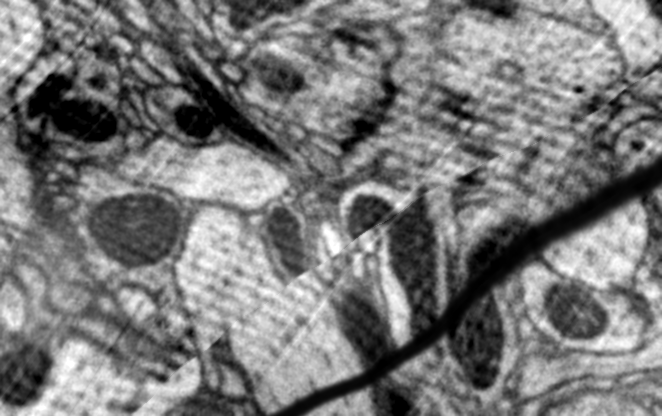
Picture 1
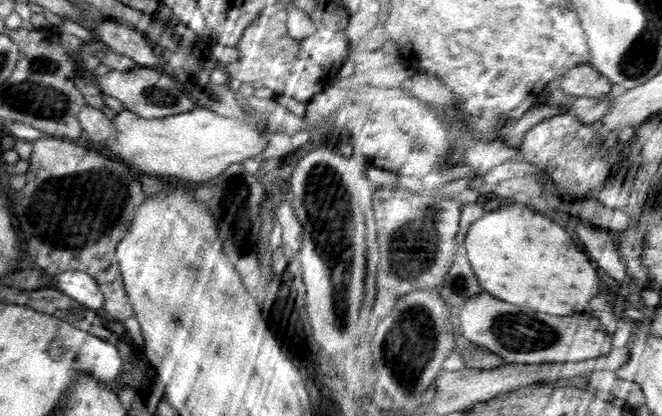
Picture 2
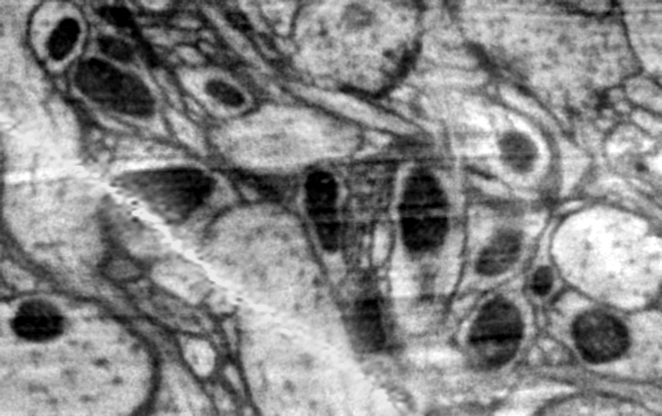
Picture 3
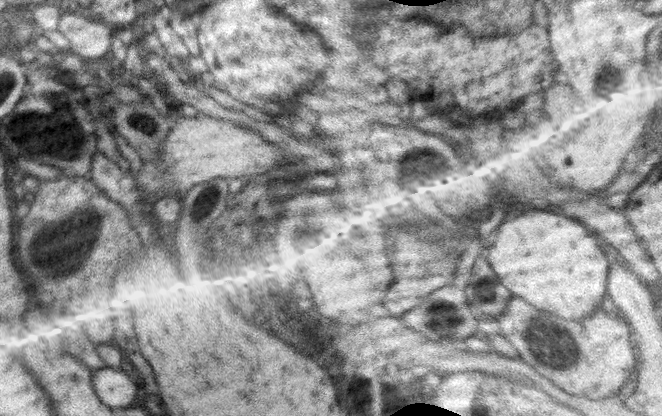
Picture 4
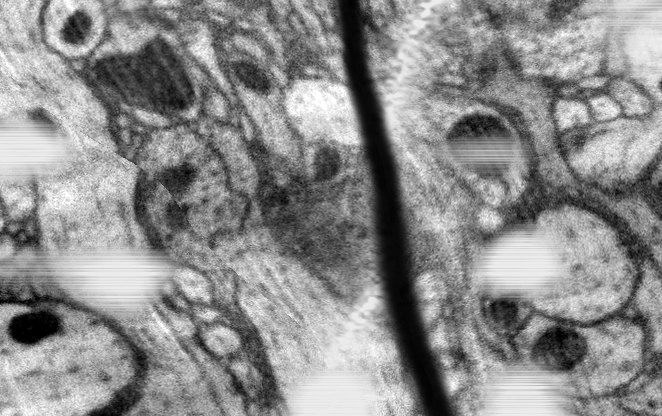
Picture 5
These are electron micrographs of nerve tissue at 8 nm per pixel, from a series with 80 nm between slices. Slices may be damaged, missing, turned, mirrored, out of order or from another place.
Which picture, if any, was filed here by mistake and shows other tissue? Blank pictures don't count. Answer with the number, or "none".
none

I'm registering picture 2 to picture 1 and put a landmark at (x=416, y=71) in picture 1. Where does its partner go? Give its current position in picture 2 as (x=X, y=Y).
(x=369, y=28)

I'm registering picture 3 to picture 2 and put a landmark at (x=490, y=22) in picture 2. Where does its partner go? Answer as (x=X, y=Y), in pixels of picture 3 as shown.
(x=549, y=30)

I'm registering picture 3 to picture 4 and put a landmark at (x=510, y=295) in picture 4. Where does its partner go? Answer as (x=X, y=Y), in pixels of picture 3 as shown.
(x=566, y=291)

